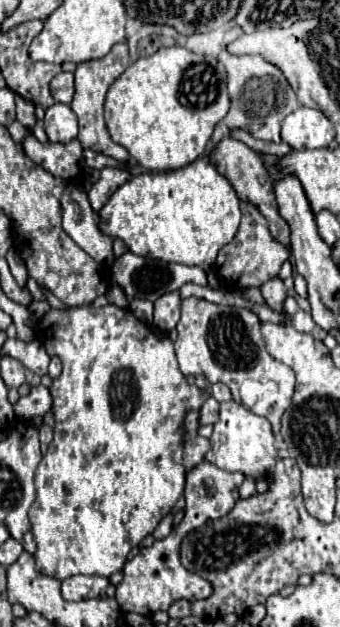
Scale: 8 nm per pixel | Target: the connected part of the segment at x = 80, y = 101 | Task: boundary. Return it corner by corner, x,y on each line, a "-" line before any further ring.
118,43
116,47
112,47
112,51
104,57
104,59
96,59
96,61
86,61
80,63
76,67
76,93
72,99
72,111
78,115
78,123
80,123
80,133
78,133
78,141
84,149
92,149
96,153
108,155
116,161
126,163
128,161
128,151
124,147
120,147
118,143
114,143
108,135
106,123
104,123
104,99
106,93
110,89
110,85
126,71
126,67
130,65
130,57
128,57
128,45

